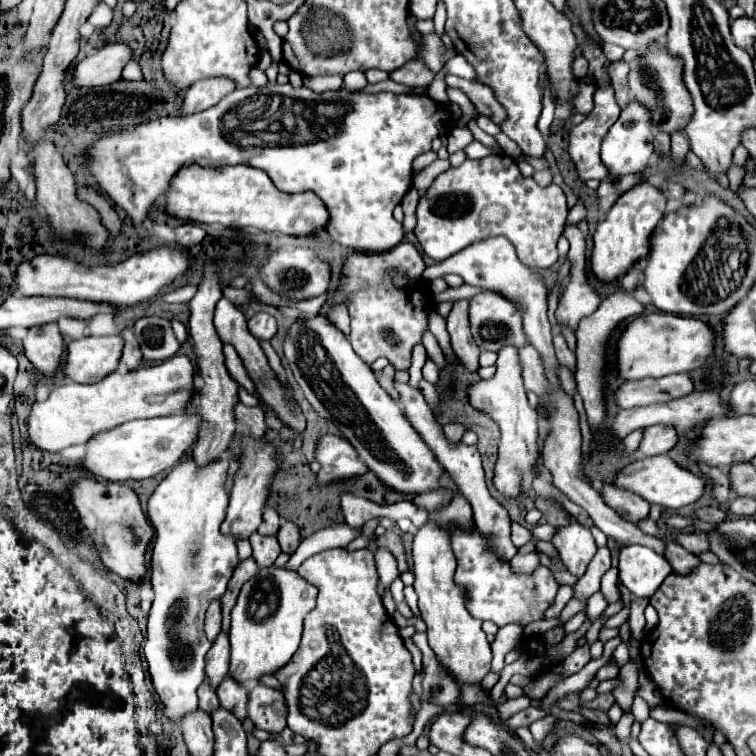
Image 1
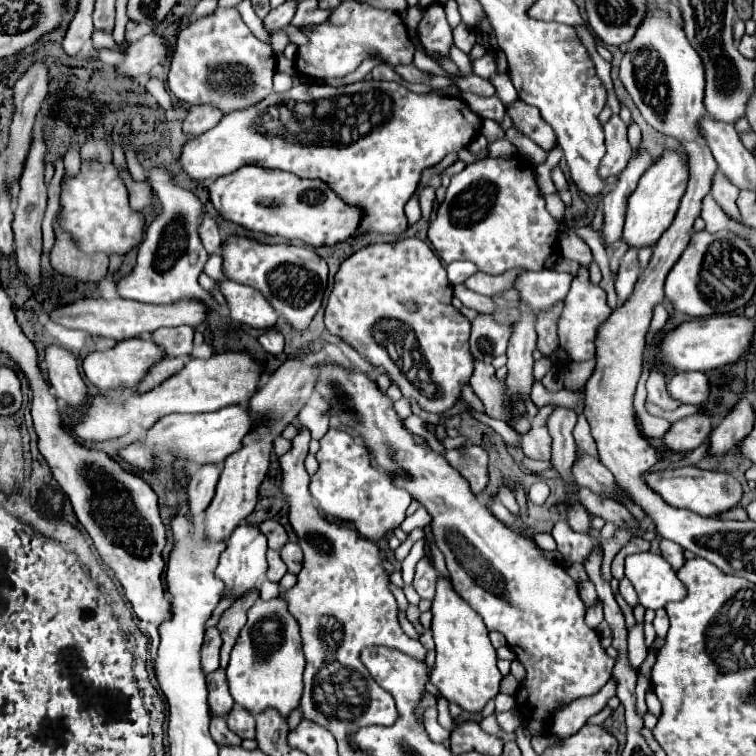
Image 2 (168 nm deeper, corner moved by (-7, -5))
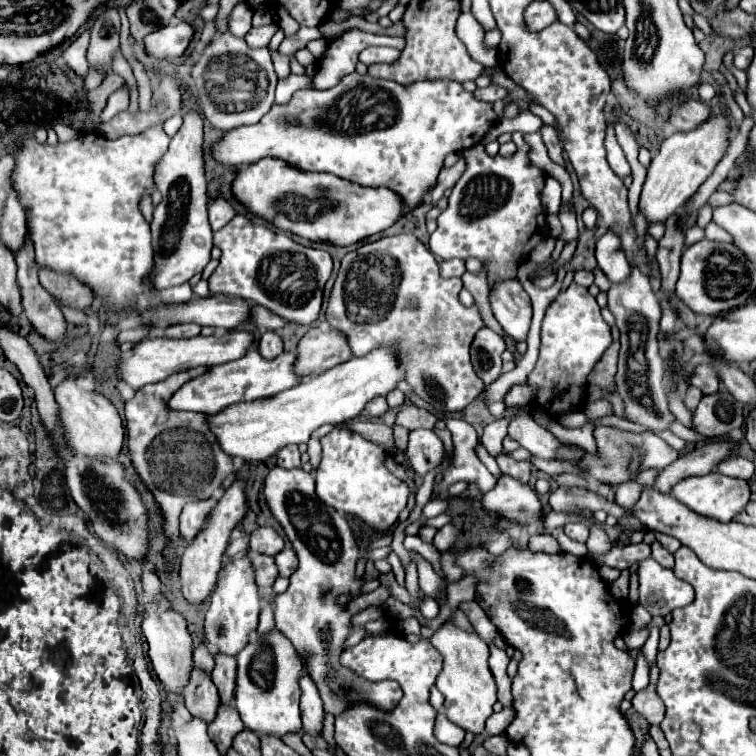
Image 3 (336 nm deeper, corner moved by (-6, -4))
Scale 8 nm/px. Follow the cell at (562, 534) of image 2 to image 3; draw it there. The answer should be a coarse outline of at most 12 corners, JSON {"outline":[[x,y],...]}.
{"outline":[[566,524],[564,532],[578,542],[588,540],[586,524]]}

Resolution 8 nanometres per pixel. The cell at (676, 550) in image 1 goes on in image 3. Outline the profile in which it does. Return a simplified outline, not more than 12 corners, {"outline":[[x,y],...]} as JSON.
{"outline":[[652,542],[652,558],[664,568],[674,566],[674,556],[660,542]]}

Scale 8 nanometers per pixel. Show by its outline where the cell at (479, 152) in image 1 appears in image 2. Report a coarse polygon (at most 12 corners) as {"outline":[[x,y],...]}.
{"outline":[[507,139],[489,143],[489,157],[509,159],[515,147]]}

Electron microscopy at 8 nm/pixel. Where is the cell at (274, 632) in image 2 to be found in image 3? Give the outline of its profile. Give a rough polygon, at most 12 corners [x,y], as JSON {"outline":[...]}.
{"outline":[[272,630],[238,654],[234,706],[252,732],[300,732],[302,662]]}

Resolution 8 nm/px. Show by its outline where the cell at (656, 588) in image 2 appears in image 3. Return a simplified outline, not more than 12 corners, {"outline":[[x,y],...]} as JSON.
{"outline":[[654,558],[638,566],[640,604],[652,616],[688,606],[692,586]]}

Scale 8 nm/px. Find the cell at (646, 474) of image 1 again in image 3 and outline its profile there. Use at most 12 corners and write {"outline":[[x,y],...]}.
{"outline":[[718,472],[674,486],[696,514],[730,522],[750,502],[744,480]]}

